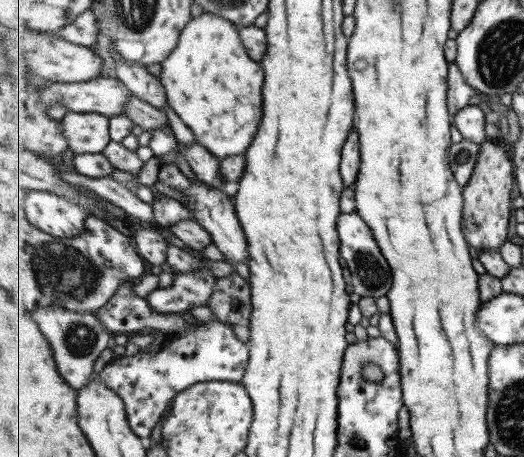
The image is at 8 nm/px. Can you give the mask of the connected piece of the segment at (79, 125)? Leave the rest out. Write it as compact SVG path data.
M70 111L61 118L61 125L69 142L69 148L74 154L100 154L112 142L110 117L105 114Z

